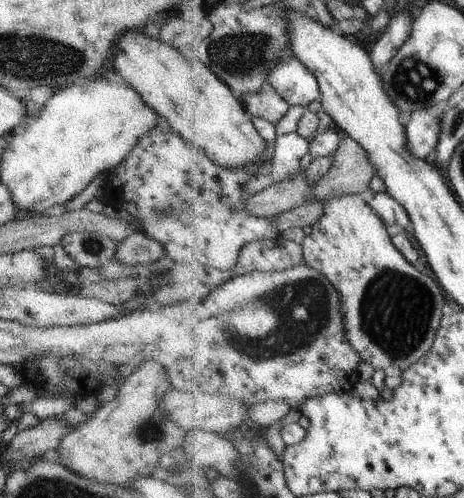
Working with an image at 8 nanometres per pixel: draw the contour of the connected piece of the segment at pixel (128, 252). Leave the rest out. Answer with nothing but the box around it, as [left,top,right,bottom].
[114,232,166,266]

